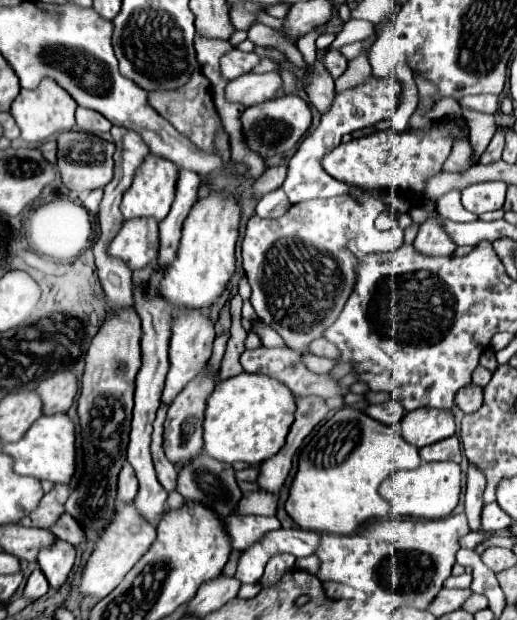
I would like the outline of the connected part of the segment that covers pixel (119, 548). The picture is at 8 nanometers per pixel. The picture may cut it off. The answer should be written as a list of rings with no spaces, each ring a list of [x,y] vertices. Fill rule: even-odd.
[[[133,503],[119,507],[119,517],[115,517],[115,523],[111,523],[111,529],[107,529],[107,535],[99,537],[97,547],[83,569],[79,593],[83,597],[95,597],[95,599],[107,597],[123,581],[123,577],[131,571],[131,567],[147,553],[153,541],[155,541],[155,527],[147,525],[139,517],[139,513],[135,513]]]

